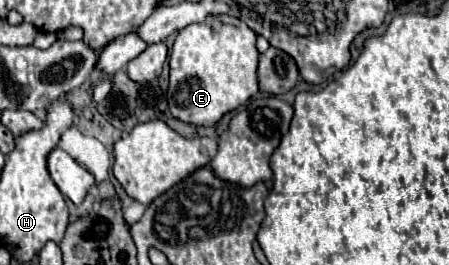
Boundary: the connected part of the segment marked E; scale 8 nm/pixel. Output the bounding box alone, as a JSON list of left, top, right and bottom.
[168,16,258,126]

